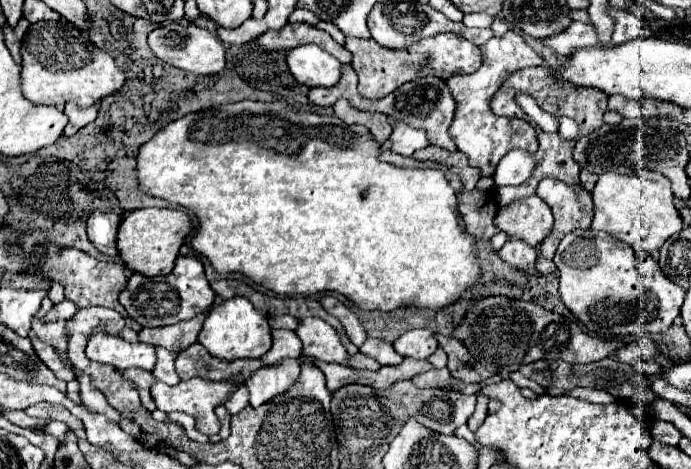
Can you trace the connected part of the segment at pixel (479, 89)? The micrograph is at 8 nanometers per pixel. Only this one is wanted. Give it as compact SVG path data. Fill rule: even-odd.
M509 30L501 38L491 38L481 46L483 54L483 64L481 68L471 74L471 76L453 76L447 80L447 86L455 98L455 118L449 128L449 136L453 138L457 150L465 152L469 156L469 164L477 166L481 170L481 176L493 176L499 160L515 148L527 150L527 152L537 152L537 132L527 120L509 120L501 116L493 116L491 110L481 108L481 104L489 104L489 98L495 94L495 90L509 78L509 74L521 70L521 68L531 68L539 66L543 58L525 44L521 34Z

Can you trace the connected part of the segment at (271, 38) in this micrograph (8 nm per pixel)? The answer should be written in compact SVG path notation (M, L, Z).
M305 22L285 24L281 30L267 32L261 38L257 38L255 42L265 46L267 50L291 50L291 48L297 48L303 44L317 44L319 48L333 54L339 62L343 62L343 64L351 62L351 54L349 54L349 50L345 50L345 46L337 44L325 30L317 30L315 26L309 26Z

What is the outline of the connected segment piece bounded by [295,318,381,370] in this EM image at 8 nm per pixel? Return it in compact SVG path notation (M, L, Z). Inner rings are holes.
M305 318L295 330L303 342L303 352L321 362L337 362L343 366L353 366L357 370L379 370L381 364L375 358L351 358L341 344L340 336L333 326L321 318Z

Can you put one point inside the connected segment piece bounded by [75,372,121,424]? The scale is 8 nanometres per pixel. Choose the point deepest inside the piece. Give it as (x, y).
(95, 401)

